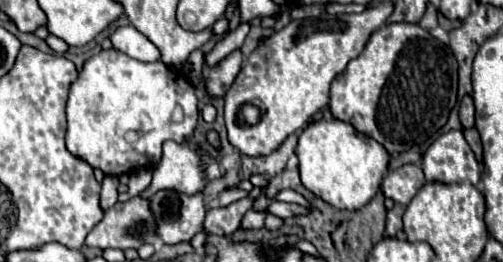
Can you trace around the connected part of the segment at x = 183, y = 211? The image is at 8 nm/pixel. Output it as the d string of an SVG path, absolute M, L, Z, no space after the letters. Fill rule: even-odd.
M159 190L149 198L149 208L155 216L155 234L169 246L179 242L189 242L195 234L205 232L205 206L203 194L193 196ZM171 218L171 222L165 222Z

